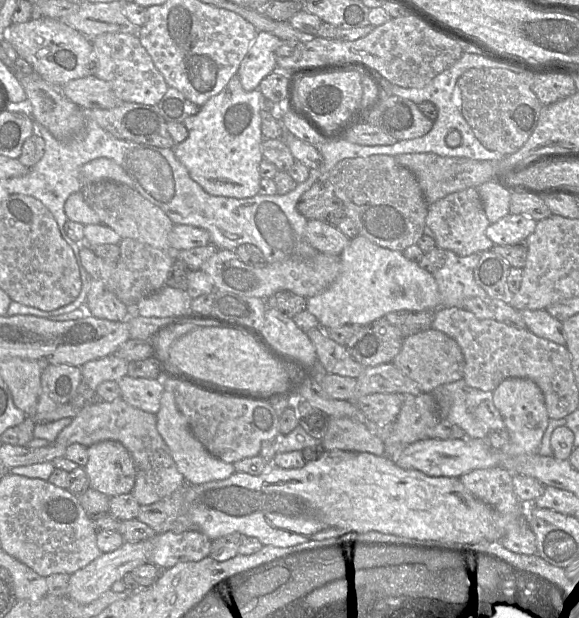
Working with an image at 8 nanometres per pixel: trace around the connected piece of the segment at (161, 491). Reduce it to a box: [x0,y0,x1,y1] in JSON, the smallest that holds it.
[55,398,186,506]

